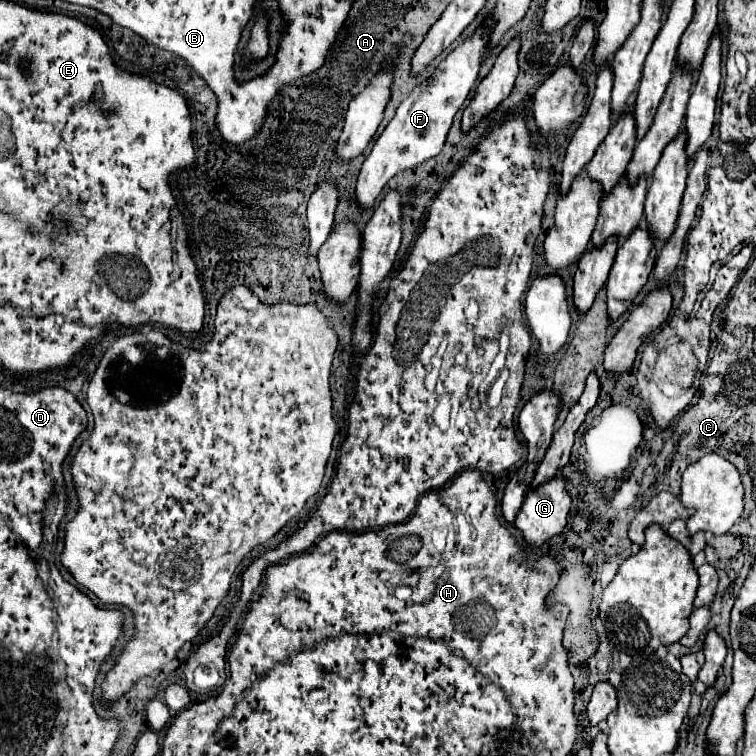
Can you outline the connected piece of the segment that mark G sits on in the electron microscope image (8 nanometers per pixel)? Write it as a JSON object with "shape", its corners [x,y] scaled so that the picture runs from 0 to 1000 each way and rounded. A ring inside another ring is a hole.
{"shape":[[[733,631],[696,652],[680,694],[688,700],[698,721],[714,724],[722,713],[746,700],[751,673],[754,655],[749,649],[749,634]]]}

